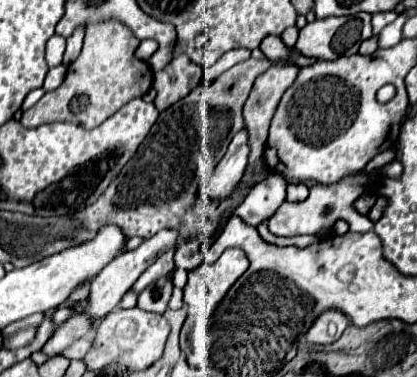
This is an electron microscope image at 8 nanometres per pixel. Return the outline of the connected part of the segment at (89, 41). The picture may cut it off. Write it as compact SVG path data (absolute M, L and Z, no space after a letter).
M99 22L85 30L85 42L79 58L69 66L63 84L47 92L33 108L23 112L21 124L37 128L47 122L73 122L81 128L95 128L115 114L123 104L141 98L153 82L149 66L135 58L139 40L121 22Z

